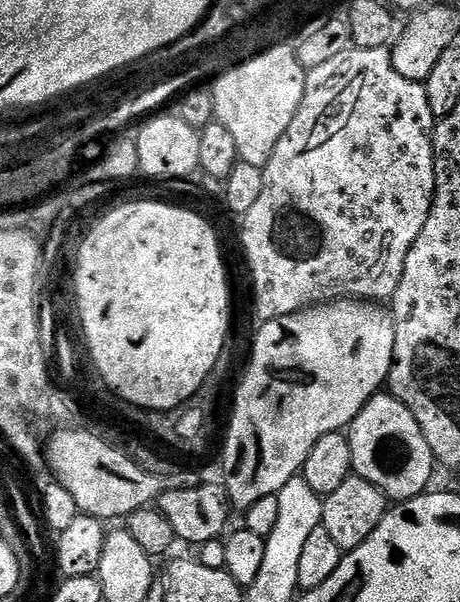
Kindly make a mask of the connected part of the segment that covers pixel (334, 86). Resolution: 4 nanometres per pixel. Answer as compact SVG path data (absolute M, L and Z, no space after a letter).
M354 45L351 46L349 51L340 53L337 57L332 57L332 61L328 61L319 67L309 68L306 77L306 96L304 97L304 101L296 113L296 117L292 117L292 125L288 125L288 133L284 133L284 137L280 137L280 145L276 145L272 157L267 161L266 166L262 168L263 189L260 197L256 200L256 205L253 205L252 209L249 209L246 215L241 216L240 219L240 223L242 223L242 247L246 250L246 263L250 266L251 277L254 278L254 311L259 315L259 320L265 321L284 317L286 314L294 314L297 311L316 307L319 304L332 303L335 300L393 300L396 289L400 285L400 277L404 277L404 261L408 261L408 253L412 249L416 237L420 237L420 229L424 229L424 221L428 221L428 213L434 204L434 190L436 189L436 165L434 164L435 126L436 120L432 113L432 105L428 105L426 84L417 83L400 74L397 67L394 66L393 54L385 46L375 45L372 48L360 48Z

